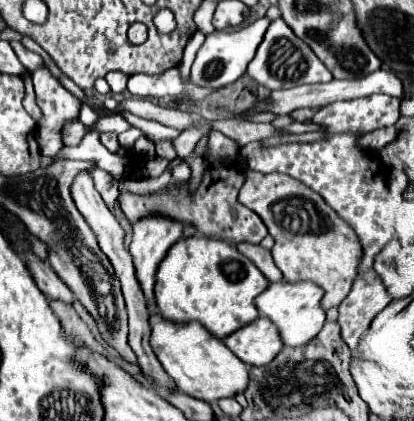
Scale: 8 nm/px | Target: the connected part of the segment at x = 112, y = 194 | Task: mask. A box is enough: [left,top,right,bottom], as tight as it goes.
[92,168,124,220]

